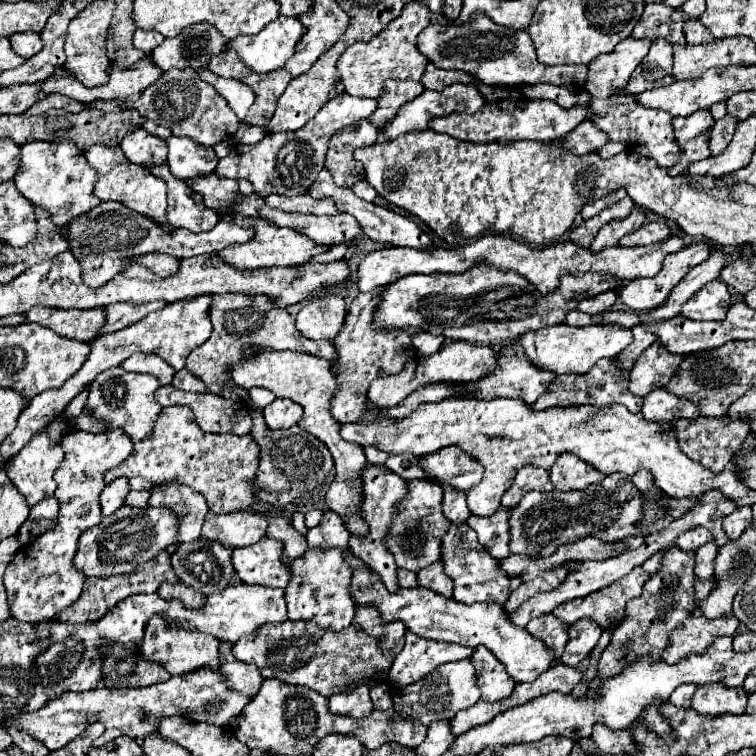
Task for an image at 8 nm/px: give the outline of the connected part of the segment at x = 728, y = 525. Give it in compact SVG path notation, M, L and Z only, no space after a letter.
M737 507L727 519L723 519L723 529L729 535L729 539L739 539L741 533L751 525L751 509L749 507Z

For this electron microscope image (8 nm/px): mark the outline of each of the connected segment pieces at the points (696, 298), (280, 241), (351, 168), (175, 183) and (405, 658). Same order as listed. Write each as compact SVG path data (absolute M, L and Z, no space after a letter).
M721 279L703 285L681 309L681 315L693 321L723 321L731 305L731 295Z
M233 219L235 223L241 223L241 227L255 227L255 239L251 243L231 247L231 251L217 253L225 263L231 263L233 267L239 269L261 269L261 267L291 267L291 265L303 265L311 257L327 251L327 245L313 243L305 235L293 231L293 229L283 229L283 227L271 227L271 223L263 223L263 219Z
M361 119L359 123L351 123L343 131L337 131L329 141L329 151L325 159L325 169L331 171L333 179L341 187L353 187L359 179L359 171L363 165L353 159L353 151L357 147L373 145L377 139L377 127L369 119Z
M159 165L149 171L161 177L169 187L167 219L173 227L199 233L199 231L211 231L217 225L219 215L215 215L215 211L207 211L199 195L195 195L181 179L175 179L167 165Z
M405 631L405 647L403 651L395 657L395 663L391 667L391 683L397 687L411 685L431 673L437 665L449 663L449 661L459 661L459 659L469 659L475 649L471 647L461 647L445 641L429 641L413 631Z

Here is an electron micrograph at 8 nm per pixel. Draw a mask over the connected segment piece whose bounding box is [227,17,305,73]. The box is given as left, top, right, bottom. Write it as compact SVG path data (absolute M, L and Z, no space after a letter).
M279 17L275 21L271 21L267 27L263 27L263 31L259 31L257 35L239 35L237 39L231 39L227 43L227 47L231 47L233 51L237 51L241 55L241 59L247 63L249 69L253 69L255 73L269 73L275 69L281 69L287 59L291 59L293 51L295 51L295 43L301 39L305 27L299 23L299 19L295 17Z

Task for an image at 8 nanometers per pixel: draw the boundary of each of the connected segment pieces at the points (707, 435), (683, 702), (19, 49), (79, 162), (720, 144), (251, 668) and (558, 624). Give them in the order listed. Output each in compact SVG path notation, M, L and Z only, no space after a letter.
M699 417L695 421L679 419L679 423L673 423L673 429L677 443L685 451L685 455L691 457L693 461L699 461L705 469L711 469L715 473L723 471L729 465L735 451L749 435L747 423L735 423L735 419L723 419L723 417Z
M683 685L683 687L677 687L675 689L675 693L671 695L671 703L675 703L675 705L681 705L681 707L687 707L689 703L691 703L691 697L693 697L693 693L695 693L695 689L697 687L691 687L691 685Z
M17 33L17 35L11 35L11 47L13 51L23 57L23 59L29 59L33 55L37 55L41 49L43 49L43 41L39 37L39 33Z
M33 141L23 145L21 155L21 167L15 175L15 183L19 191L33 203L43 207L55 227L65 233L65 227L85 215L89 209L97 207L101 201L93 195L97 173L83 157L83 151L73 141L61 141L61 143L49 143L49 141Z
M725 115L723 119L715 121L713 133L711 133L711 153L713 155L719 155L723 149L727 149L727 145L733 139L737 123L739 123L739 119L733 115Z
M221 643L219 645L219 655L221 655L221 673L225 675L227 683L231 683L231 687L239 689L245 695L256 695L264 681L258 667L255 664L235 663L235 655L231 651L229 643Z
M547 613L539 619L531 619L531 623L527 625L527 631L535 639L541 639L557 655L561 655L565 645L567 645L567 629L569 629L569 625L551 613Z

